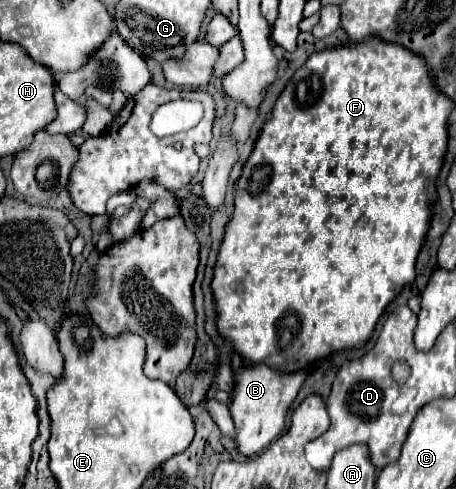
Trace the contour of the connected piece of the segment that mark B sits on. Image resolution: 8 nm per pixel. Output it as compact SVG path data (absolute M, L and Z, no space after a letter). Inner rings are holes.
M266 364L258 366L246 366L240 374L234 378L234 392L232 392L232 402L230 402L230 414L234 420L234 436L232 440L236 442L236 450L242 456L254 456L260 450L264 450L284 428L286 424L286 412L296 398L302 382L306 380L306 372L298 370L292 374L282 374Z

